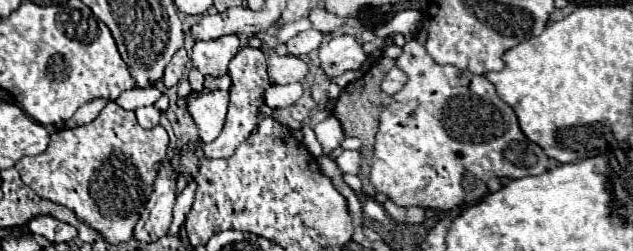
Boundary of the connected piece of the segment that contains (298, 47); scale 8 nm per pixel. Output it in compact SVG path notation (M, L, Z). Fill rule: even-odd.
M312 28L310 32L300 32L300 34L296 34L292 40L286 42L286 46L288 46L290 54L294 54L294 56L304 56L304 54L310 54L312 50L320 48L320 44L324 42L324 38L326 38L324 32L318 32L318 30Z

